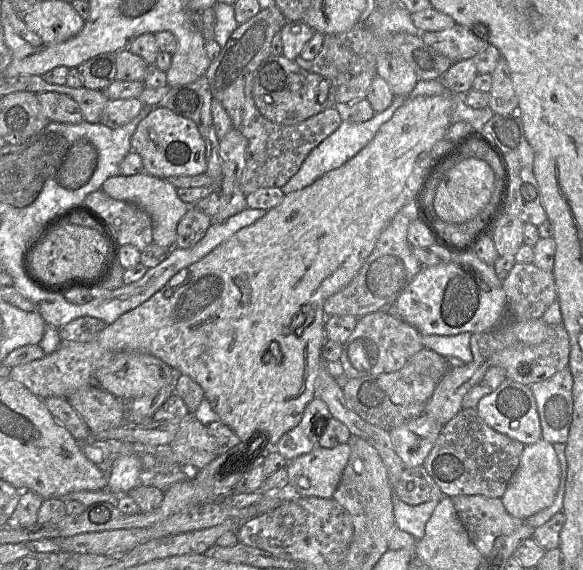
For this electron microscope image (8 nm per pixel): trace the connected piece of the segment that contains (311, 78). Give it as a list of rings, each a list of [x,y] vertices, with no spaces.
[[[283,55],[269,56],[257,68],[252,84],[252,96],[260,113],[280,125],[296,125],[328,109],[334,108],[335,87],[327,78],[299,67],[295,60]]]

